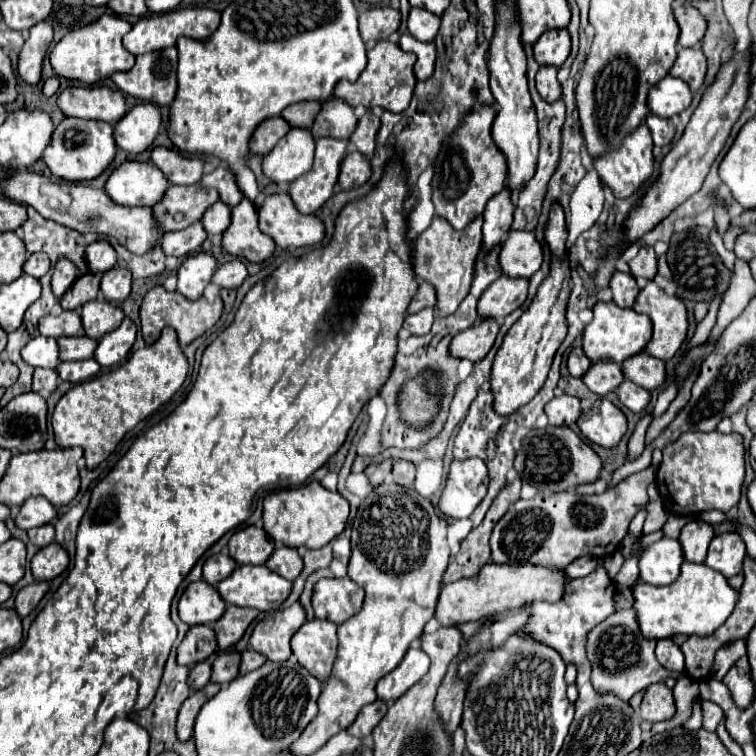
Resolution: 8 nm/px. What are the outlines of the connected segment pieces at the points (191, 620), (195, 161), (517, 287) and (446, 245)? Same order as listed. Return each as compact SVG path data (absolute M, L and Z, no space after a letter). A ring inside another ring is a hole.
M204 580L192 582L182 594L178 604L180 620L188 626L212 624L224 614L224 610L226 610L226 604L220 598L218 590Z
M154 146L150 152L150 160L156 168L162 170L162 174L170 180L170 184L178 186L196 184L202 178L204 162L200 158L188 158L170 148Z
M500 276L480 296L480 302L478 302L480 318L504 320L510 312L522 306L522 302L526 300L526 294L528 294L528 280L522 280L522 278L512 280L512 278Z
M436 216L432 224L420 234L420 238L416 238L414 270L422 280L430 282L436 288L440 316L456 312L460 302L466 298L472 286L474 262L480 252L480 244L482 244L482 218L476 218L464 230L452 230L452 226L444 218Z

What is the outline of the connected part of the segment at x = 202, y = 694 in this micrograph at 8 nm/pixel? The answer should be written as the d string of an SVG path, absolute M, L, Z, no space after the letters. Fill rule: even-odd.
M210 682L208 686L204 686L202 690L192 692L192 694L186 698L186 702L184 702L182 708L180 708L178 720L176 720L176 736L180 738L180 742L190 740L190 736L192 736L192 726L194 726L194 718L196 718L198 710L200 710L202 704L208 700L208 694L210 694L210 698L212 698L216 692L218 692L218 684L212 684L212 682Z

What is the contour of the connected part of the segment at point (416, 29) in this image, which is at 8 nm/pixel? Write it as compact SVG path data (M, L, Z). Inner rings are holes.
M410 8L408 16L408 32L420 42L432 42L440 26L440 18L428 10Z

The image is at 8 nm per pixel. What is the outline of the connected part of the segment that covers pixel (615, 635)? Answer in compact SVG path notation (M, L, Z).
M632 608L616 610L614 614L610 614L606 620L596 624L586 636L586 650L588 650L590 664L592 664L592 684L594 684L594 688L598 692L614 692L622 700L630 700L638 690L648 688L654 682L662 682L668 676L680 676L680 674L670 674L666 668L660 666L660 662L654 656L654 646L656 646L656 640L644 638L640 634L640 624L636 622L636 612Z

